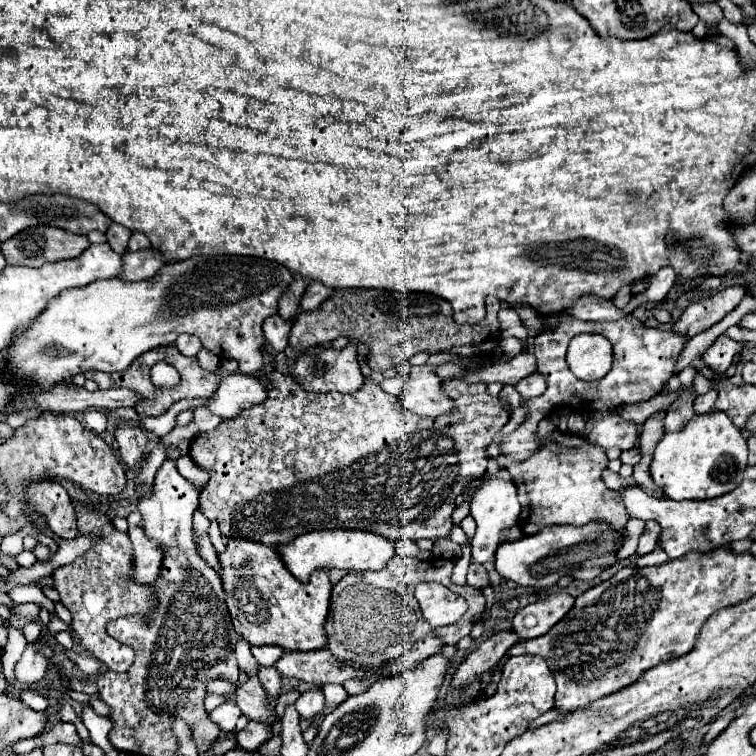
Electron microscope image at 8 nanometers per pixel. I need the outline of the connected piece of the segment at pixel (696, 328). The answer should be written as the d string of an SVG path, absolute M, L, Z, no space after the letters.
M741 285L727 287L725 291L707 293L701 299L693 301L683 311L681 319L673 325L671 331L691 339L693 335L707 331L709 327L719 323L727 313L731 313L739 305L743 295L745 295L745 287L741 287Z

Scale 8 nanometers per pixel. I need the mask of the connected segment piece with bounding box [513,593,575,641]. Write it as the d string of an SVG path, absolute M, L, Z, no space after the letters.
M553 593L523 607L513 619L513 631L523 641L541 637L567 615L567 611L573 607L573 601L575 599L569 593Z

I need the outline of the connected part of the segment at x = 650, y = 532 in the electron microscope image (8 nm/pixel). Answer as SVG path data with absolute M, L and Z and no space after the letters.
M647 523L645 527L645 533L641 535L639 539L639 549L637 549L637 555L645 555L645 553L651 553L657 545L657 535L661 533L661 527L657 523Z

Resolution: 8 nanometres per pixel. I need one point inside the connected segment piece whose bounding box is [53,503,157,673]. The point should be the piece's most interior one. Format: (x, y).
(97, 588)

